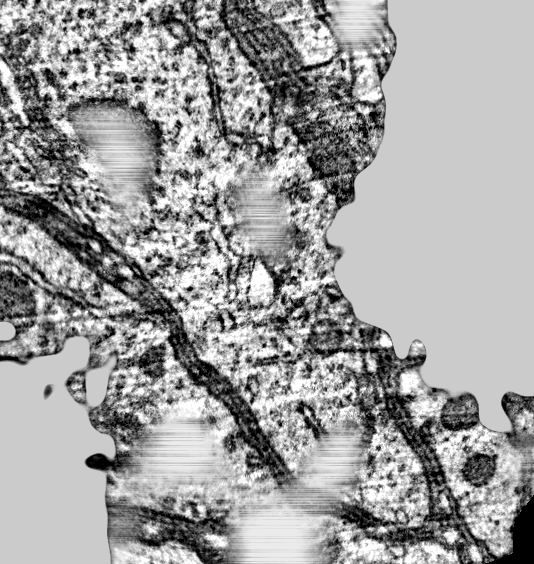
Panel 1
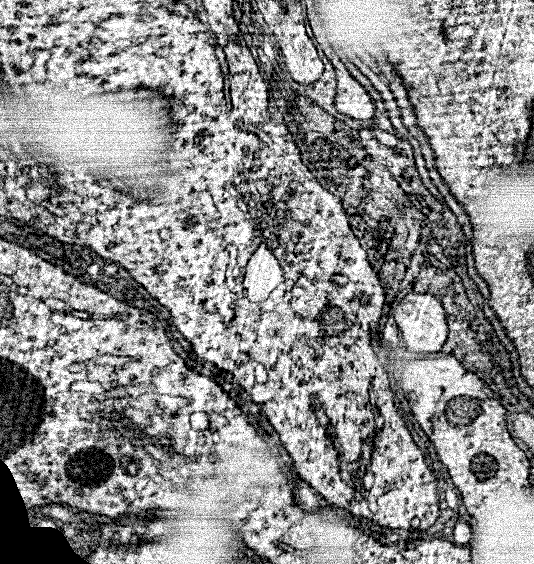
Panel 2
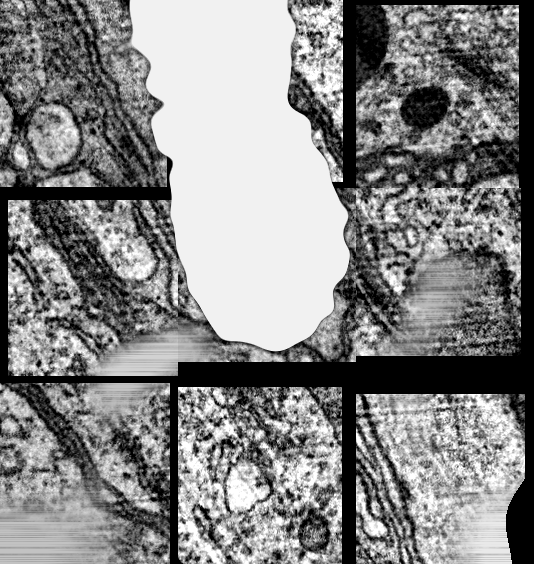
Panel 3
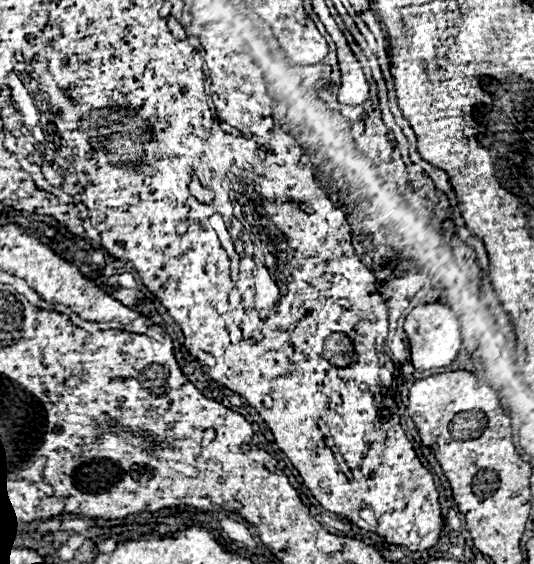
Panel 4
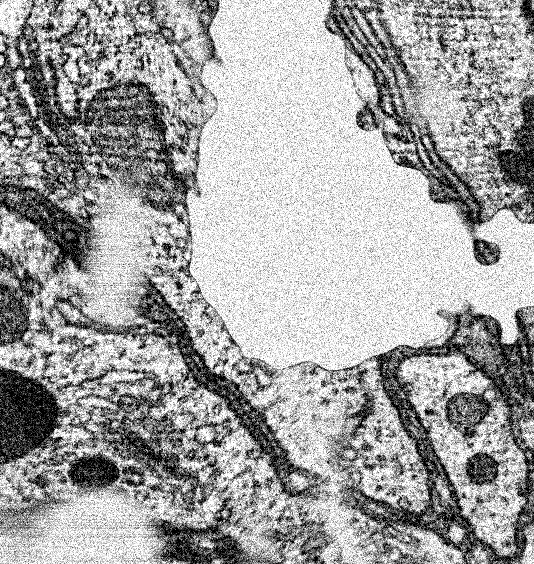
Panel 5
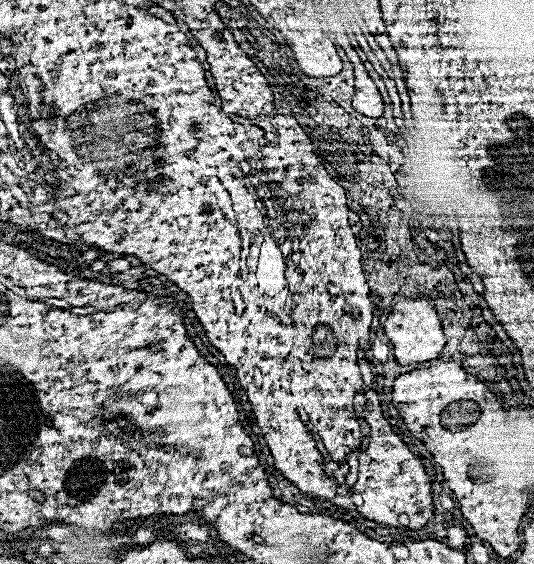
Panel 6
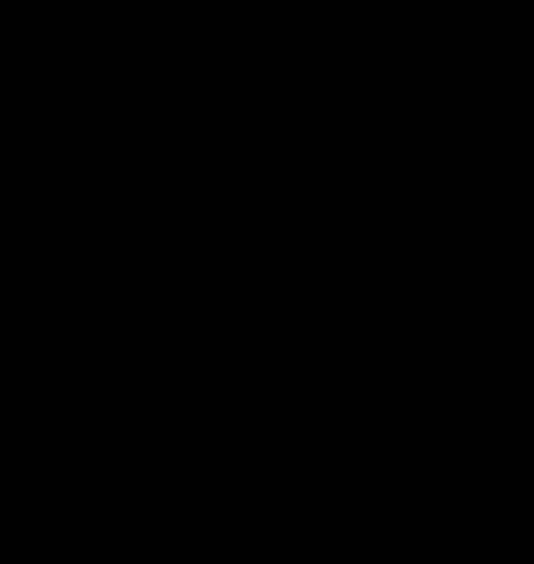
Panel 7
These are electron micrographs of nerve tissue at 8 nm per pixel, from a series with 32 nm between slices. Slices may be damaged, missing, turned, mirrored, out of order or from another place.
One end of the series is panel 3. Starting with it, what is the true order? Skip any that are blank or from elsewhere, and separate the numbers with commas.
3, 5, 2, 6, 1, 4

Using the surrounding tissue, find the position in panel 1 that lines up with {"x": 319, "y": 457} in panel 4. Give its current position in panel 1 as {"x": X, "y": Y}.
{"x": 302, "y": 440}

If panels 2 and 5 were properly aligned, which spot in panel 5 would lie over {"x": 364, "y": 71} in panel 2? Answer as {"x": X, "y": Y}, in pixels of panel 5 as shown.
{"x": 371, "y": 51}

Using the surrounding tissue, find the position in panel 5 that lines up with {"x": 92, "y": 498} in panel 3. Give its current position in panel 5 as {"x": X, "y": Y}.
{"x": 283, "y": 490}

